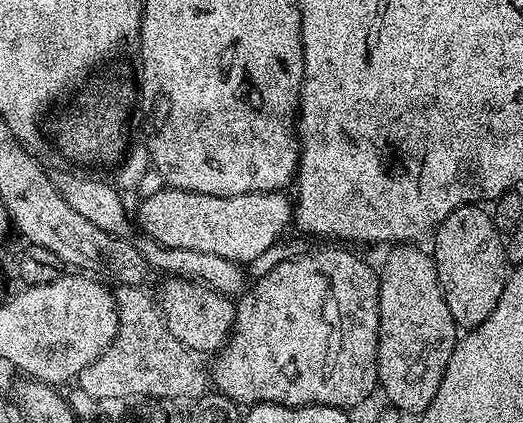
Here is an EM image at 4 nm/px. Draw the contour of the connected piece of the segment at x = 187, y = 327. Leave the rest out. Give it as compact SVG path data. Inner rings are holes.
M170 276L165 280L161 285L159 308L171 335L175 335L175 339L179 339L179 343L186 345L194 354L216 354L225 346L233 331L234 298L188 277Z

